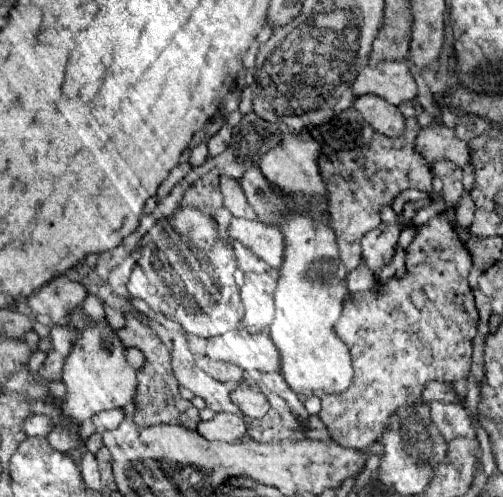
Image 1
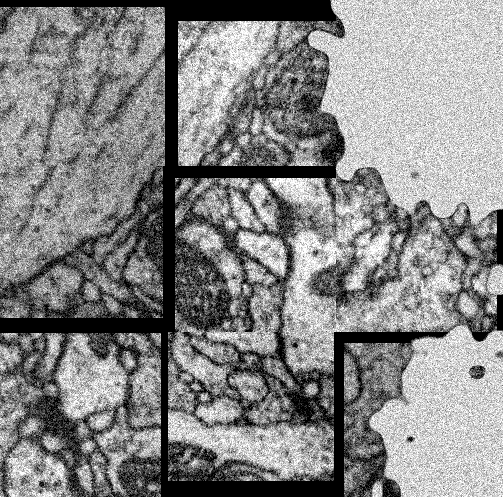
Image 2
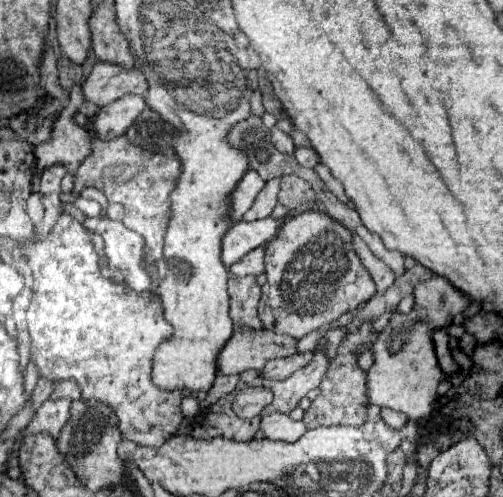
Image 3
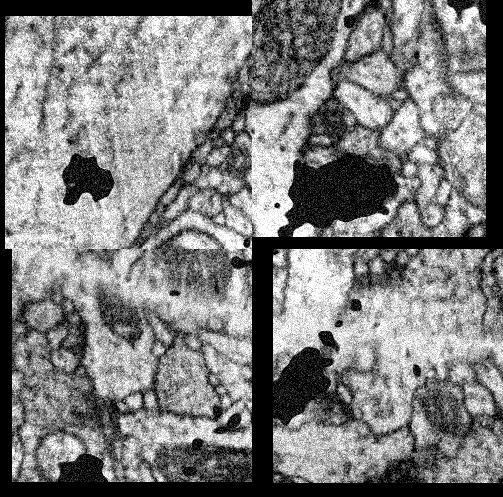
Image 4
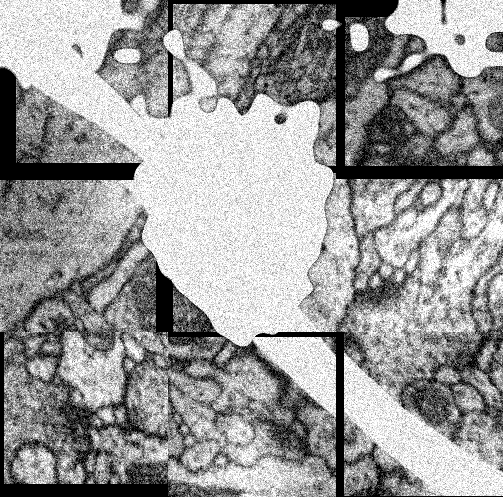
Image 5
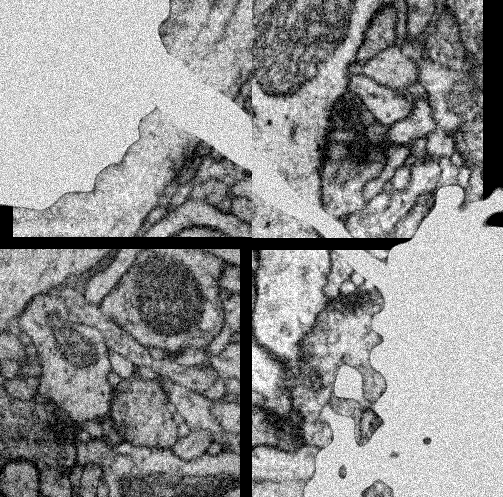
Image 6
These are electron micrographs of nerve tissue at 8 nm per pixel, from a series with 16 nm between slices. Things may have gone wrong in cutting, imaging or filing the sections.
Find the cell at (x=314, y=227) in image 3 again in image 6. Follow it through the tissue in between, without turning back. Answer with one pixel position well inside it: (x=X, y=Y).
(x=168, y=301)

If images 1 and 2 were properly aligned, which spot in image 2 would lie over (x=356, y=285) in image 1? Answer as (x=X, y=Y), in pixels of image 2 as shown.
(x=349, y=286)

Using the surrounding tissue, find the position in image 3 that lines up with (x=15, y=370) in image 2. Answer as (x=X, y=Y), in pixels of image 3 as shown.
(x=480, y=368)

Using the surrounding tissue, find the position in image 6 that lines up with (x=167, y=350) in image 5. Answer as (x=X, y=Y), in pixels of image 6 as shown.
(x=155, y=361)

